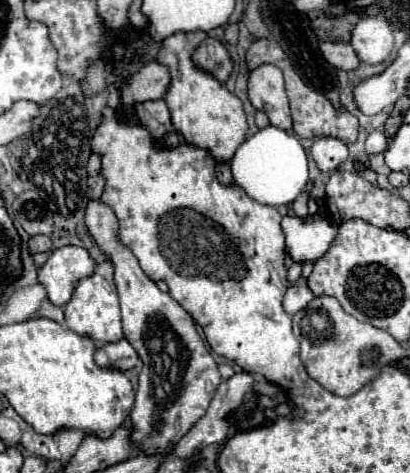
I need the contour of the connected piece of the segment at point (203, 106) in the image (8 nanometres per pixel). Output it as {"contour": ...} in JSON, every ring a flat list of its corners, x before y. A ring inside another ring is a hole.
{"contour":[[203,31,195,33,175,33,163,41,163,47,157,55,157,61,171,69,171,85,167,95,167,107,171,111,173,129,179,131,187,143,207,149,217,163,229,163,235,155,235,149,245,141,247,135,247,121,243,113,241,101,227,91,215,77,197,69,191,61,193,49,207,37]]}

